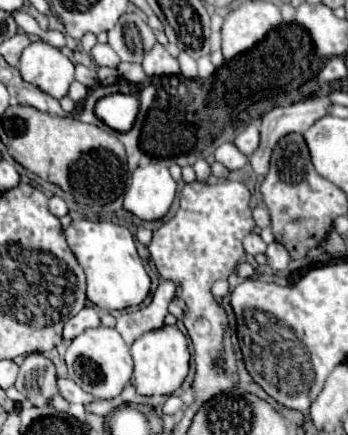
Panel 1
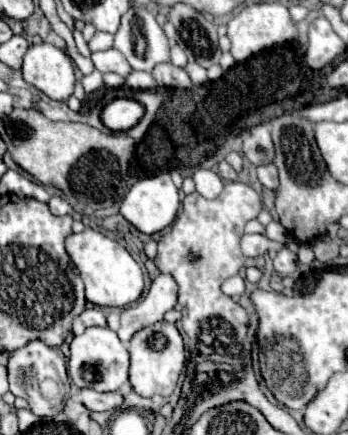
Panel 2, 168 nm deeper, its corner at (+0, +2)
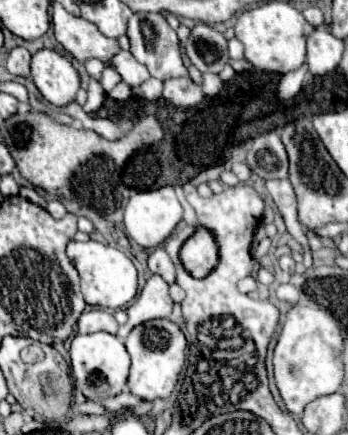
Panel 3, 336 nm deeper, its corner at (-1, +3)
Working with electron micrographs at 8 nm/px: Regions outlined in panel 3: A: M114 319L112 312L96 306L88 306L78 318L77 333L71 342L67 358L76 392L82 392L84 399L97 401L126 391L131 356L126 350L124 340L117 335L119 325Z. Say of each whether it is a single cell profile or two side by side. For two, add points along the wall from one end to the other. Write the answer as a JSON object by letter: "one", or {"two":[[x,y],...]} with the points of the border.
{"A":{"two":[[77,333],[103,330],[116,335]]}}

